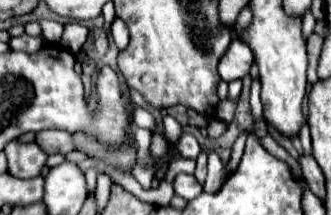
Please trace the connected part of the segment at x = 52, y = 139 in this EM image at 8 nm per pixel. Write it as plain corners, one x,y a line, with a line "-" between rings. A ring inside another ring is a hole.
41,130
35,132
33,140
45,154
67,154
73,152
73,136
63,130

